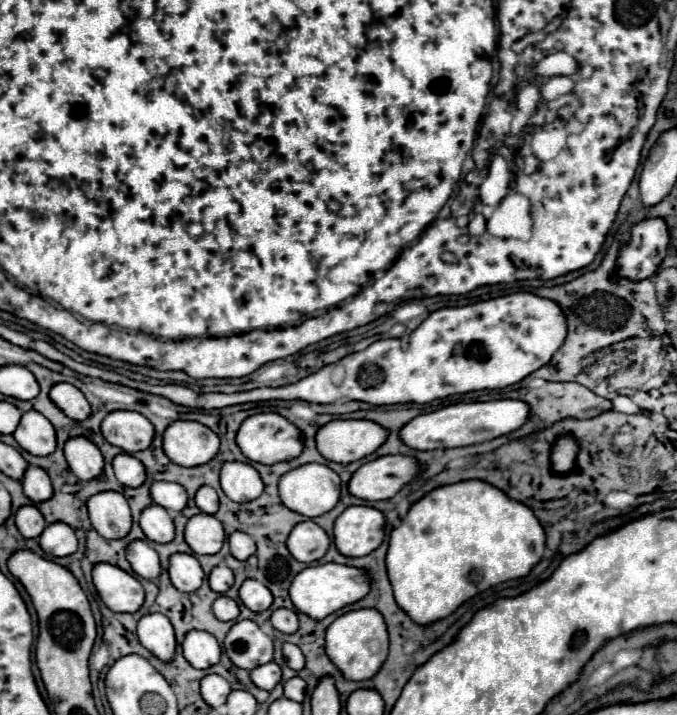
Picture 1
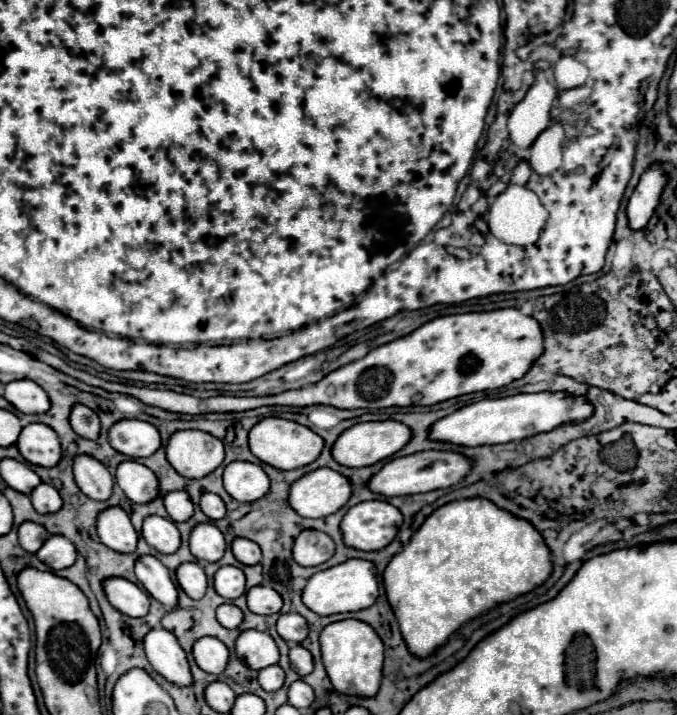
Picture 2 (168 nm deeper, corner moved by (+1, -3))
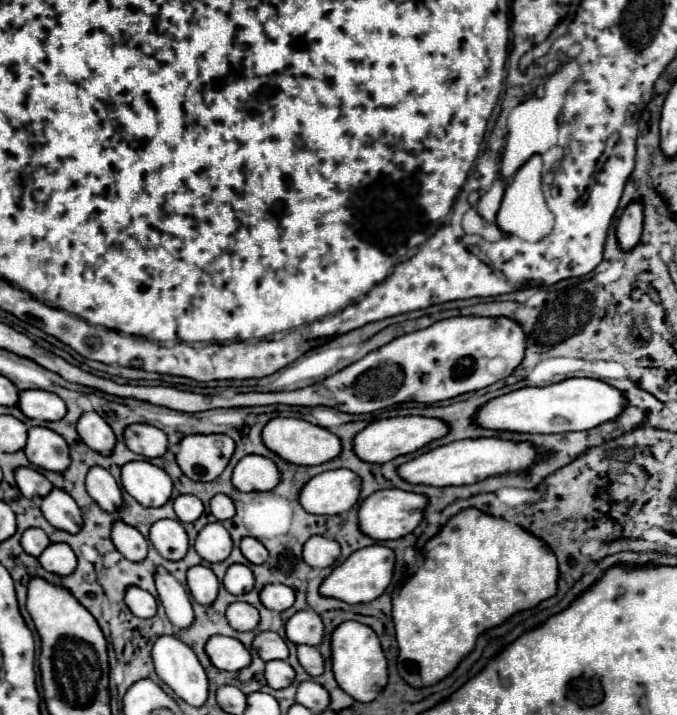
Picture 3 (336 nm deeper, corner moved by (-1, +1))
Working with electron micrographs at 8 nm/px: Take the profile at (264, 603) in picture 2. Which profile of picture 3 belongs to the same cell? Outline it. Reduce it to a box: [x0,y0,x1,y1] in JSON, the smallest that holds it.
[259,584,295,612]

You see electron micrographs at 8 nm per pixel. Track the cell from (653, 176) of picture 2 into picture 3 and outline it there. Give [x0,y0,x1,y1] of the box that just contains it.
[617,200,643,250]

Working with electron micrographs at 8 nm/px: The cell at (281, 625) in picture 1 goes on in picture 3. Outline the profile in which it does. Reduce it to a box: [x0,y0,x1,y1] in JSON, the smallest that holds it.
[285,608,323,646]

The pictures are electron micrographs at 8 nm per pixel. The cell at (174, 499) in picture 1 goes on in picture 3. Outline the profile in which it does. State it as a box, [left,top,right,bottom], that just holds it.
[173,494,203,522]

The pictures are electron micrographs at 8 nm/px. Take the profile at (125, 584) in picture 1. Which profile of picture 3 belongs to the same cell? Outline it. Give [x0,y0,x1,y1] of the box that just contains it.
[125,586,157,618]

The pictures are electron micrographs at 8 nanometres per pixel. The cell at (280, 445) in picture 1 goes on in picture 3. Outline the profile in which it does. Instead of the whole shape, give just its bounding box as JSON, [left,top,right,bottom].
[261,418,341,466]

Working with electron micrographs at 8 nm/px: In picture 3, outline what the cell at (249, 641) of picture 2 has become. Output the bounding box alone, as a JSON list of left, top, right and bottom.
[253,632,289,662]

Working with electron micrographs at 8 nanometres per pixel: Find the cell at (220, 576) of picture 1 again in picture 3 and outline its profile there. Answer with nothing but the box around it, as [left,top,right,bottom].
[223,564,253,594]

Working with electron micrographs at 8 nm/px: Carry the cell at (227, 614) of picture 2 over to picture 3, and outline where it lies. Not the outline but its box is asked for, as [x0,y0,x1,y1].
[227,602,259,630]

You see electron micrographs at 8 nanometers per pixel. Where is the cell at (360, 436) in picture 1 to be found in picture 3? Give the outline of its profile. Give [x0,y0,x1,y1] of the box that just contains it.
[353,416,447,464]

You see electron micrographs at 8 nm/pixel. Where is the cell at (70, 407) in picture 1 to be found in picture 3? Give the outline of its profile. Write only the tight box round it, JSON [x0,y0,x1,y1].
[77,412,115,452]

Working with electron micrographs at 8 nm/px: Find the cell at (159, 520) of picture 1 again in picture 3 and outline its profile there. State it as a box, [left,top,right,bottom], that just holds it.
[149,520,187,560]

